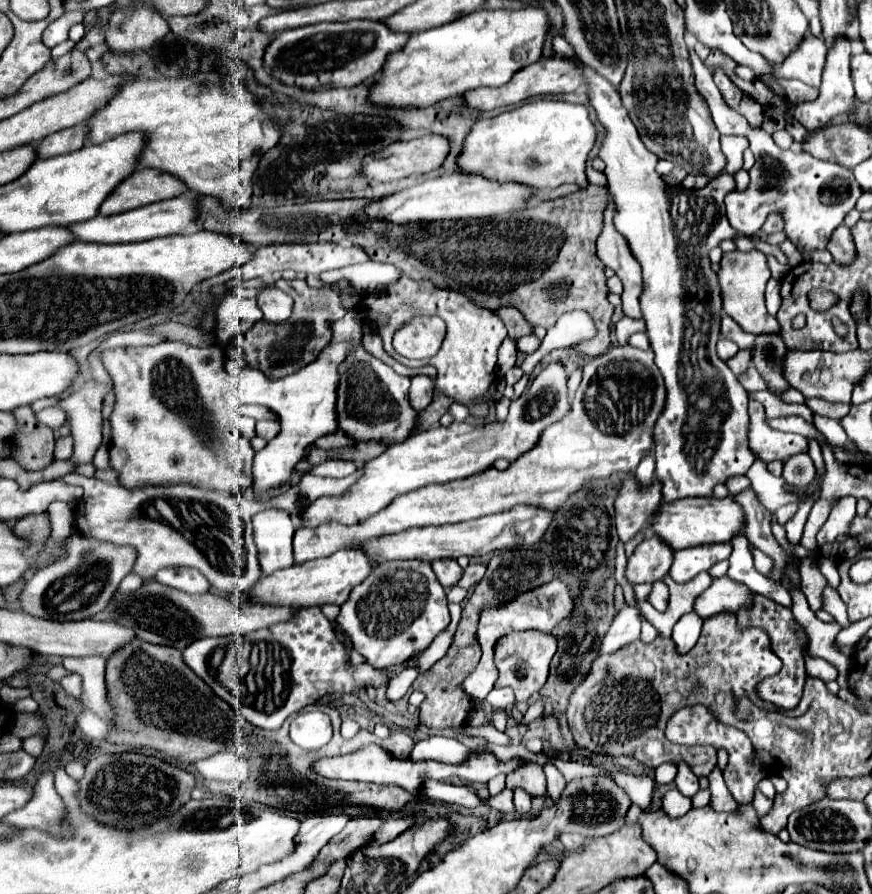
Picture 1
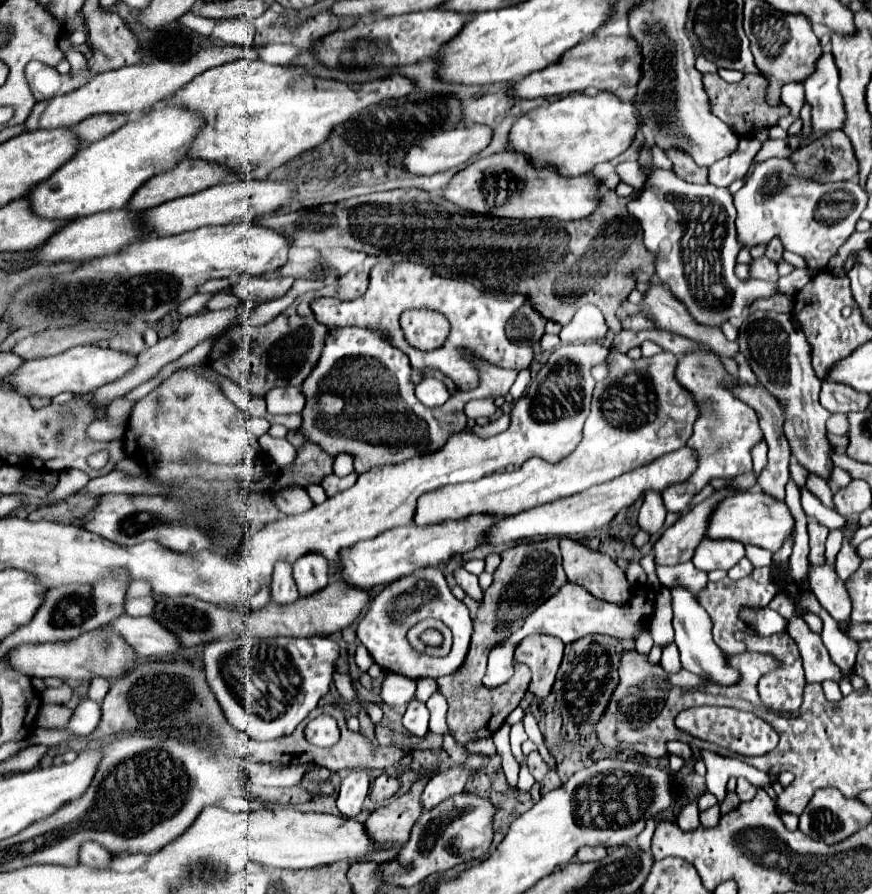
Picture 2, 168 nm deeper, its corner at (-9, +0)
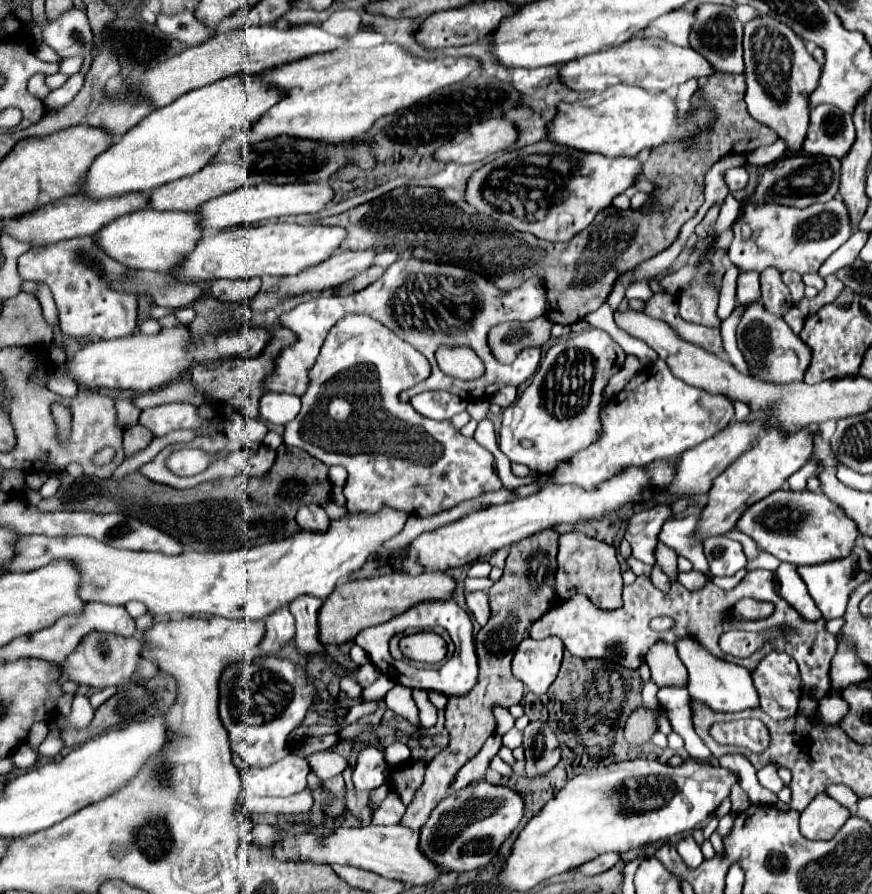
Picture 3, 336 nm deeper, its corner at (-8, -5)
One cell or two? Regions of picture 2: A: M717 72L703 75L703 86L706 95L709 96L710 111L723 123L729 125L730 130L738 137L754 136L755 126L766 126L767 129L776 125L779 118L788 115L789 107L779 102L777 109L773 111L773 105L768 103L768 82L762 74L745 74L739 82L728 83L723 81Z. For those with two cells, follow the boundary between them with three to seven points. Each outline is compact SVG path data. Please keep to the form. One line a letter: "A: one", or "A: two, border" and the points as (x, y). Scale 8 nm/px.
A: one

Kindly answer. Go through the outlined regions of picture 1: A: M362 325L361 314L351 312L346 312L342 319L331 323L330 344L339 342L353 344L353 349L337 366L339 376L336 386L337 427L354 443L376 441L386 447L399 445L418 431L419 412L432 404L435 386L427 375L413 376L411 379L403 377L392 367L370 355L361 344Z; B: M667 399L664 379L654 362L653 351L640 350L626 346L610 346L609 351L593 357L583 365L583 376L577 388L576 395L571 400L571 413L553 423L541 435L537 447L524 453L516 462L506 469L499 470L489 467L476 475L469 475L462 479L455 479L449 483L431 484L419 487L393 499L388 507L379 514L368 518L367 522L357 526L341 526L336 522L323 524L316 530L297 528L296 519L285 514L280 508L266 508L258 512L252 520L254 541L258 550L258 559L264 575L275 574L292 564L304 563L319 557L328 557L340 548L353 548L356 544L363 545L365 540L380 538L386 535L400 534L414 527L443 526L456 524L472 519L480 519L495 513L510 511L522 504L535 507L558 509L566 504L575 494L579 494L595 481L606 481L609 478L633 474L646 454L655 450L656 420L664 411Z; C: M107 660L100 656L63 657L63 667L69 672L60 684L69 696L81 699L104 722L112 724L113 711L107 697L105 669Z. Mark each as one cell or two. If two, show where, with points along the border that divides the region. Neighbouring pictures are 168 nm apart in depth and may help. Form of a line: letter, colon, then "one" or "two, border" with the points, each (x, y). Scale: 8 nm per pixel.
A: two, border (411, 379), (407, 399), (418, 412)
B: two, border (297, 528), (292, 537), (293, 563)
C: two, border (69, 674), (76, 673), (81, 679), (81, 698)

